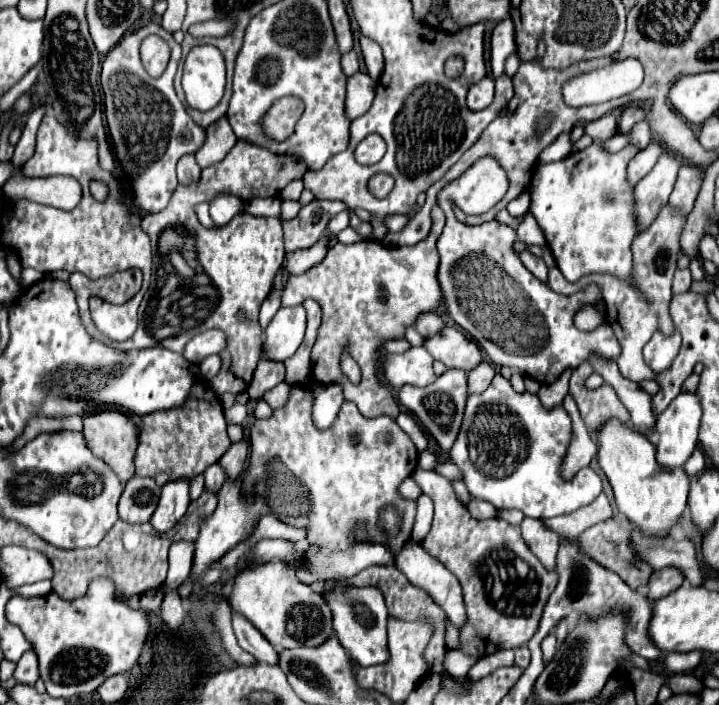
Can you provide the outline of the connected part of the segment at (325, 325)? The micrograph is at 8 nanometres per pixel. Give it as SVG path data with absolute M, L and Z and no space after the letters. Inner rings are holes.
M440 206L432 210L432 222L428 238L414 246L384 246L374 240L356 244L338 242L318 266L304 274L290 276L282 292L282 307L302 304L304 298L320 302L322 324L310 354L312 376L320 384L342 386L344 398L352 400L364 418L382 414L396 418L396 414L400 414L392 390L380 380L380 350L384 342L404 338L404 330L412 326L420 314L438 310L444 300L438 284L440 256L436 250L436 240L444 228L444 212ZM344 346L348 346L348 352L362 370L358 384L352 384L340 374L340 354Z

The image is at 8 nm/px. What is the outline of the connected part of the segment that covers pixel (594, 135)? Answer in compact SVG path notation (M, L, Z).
M606 114L600 120L594 120L584 126L584 134L590 136L592 140L606 140L606 138L614 136L614 132L616 132L616 116L614 114Z

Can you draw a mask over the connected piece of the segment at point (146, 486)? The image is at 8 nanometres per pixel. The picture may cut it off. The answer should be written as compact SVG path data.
M134 476L124 486L124 492L118 502L118 514L124 522L144 524L154 514L158 498L160 498L160 486L156 486L152 478Z

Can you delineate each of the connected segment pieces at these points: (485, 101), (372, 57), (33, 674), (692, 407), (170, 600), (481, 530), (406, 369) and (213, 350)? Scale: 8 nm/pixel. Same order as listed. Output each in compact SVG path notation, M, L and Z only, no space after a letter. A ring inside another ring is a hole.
M486 76L482 82L474 84L468 90L468 106L470 110L484 110L486 106L490 106L494 98L494 80L490 76Z
M360 36L360 48L362 48L362 56L364 56L370 78L378 80L384 70L384 58L382 58L380 46L374 40L370 40L368 36Z
M34 650L24 652L24 656L18 660L16 670L14 670L14 678L20 684L28 684L28 686L34 686L34 682L40 678L38 658L36 658L36 652Z
M686 392L686 394L678 394L670 406L658 416L656 420L656 432L658 432L658 442L656 442L656 462L666 468L680 468L684 466L684 462L692 456L692 450L698 446L696 442L696 434L698 434L698 426L700 426L700 418L702 418L702 410L700 410L700 398L694 392Z
M168 590L164 594L164 600L162 600L162 610L160 610L160 616L164 618L164 622L170 626L170 628L178 628L186 616L186 610L184 610L184 604L182 604L182 598L176 590Z
M416 468L412 478L418 482L422 492L434 500L434 522L432 530L422 542L422 548L440 560L460 580L464 590L468 624L460 630L460 650L466 654L486 656L504 648L518 648L526 644L538 630L540 614L544 602L548 602L548 594L552 594L556 588L556 570L546 570L528 550L520 536L520 526L512 526L502 518L474 520L466 506L456 498L452 482L438 472ZM492 568L506 568L502 612L490 598L490 586L494 582Z
M412 346L404 354L388 354L384 362L384 374L392 388L406 384L428 386L436 380L436 374L432 370L432 356L428 350L424 350L424 346Z
M206 330L202 334L198 334L196 338L192 338L186 346L184 346L184 358L192 364L198 364L202 358L210 356L210 354L218 354L220 350L224 350L226 346L226 336L220 330Z

